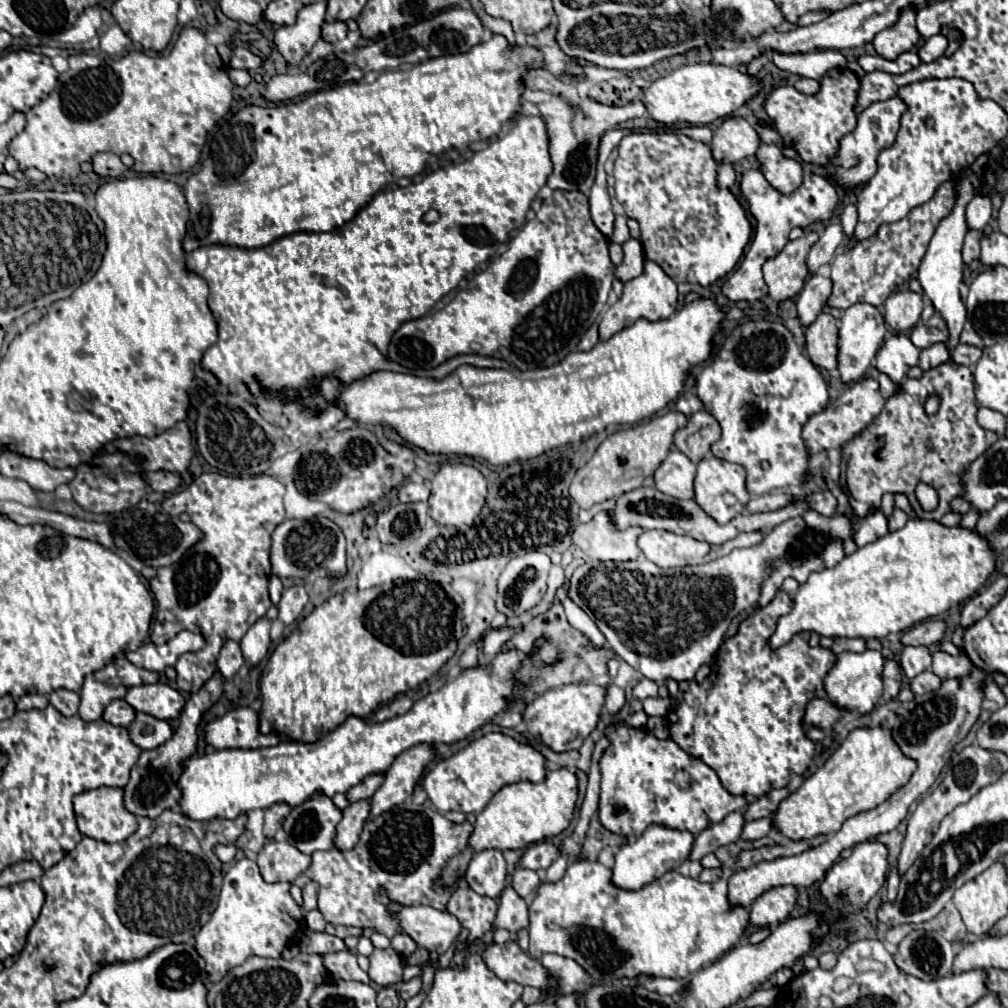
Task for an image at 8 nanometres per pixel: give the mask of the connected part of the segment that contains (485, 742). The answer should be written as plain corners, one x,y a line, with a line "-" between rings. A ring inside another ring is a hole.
488,733
480,739
468,743
462,751
454,753
448,759
438,761
422,779
422,785
428,793
428,799
440,813
462,811
462,813
480,813
488,801
504,785
518,781
540,783
546,775
544,757
530,745
522,745
516,739
502,733

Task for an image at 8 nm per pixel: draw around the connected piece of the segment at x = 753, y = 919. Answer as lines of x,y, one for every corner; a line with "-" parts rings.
774,887
766,893
762,893
750,907
750,925
754,927
776,927
782,921
788,919
790,911
796,903
796,889
786,887

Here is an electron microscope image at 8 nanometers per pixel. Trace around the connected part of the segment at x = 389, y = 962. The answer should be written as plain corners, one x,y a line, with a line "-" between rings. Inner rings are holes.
392,947
388,949
374,949
370,955
370,969
368,975
374,983
388,987
402,980
404,961

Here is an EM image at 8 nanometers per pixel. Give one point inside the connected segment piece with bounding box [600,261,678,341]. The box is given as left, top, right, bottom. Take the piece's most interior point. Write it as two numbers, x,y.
652,295

